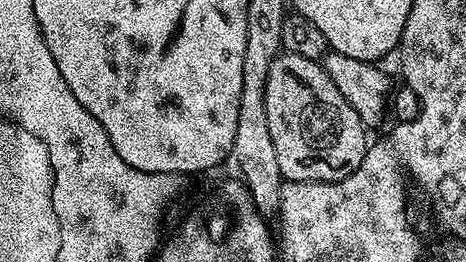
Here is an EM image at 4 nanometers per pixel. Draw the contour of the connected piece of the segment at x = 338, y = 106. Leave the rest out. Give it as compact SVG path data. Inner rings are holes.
M280 53L266 77L265 107L278 168L285 180L342 181L362 165L370 146L369 132L317 60Z

